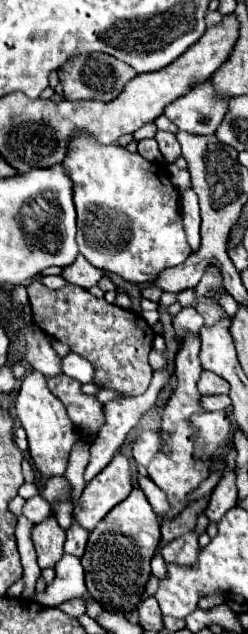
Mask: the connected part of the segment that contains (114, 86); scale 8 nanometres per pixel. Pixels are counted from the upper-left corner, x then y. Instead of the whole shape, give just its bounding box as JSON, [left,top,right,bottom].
[58,52,138,102]

